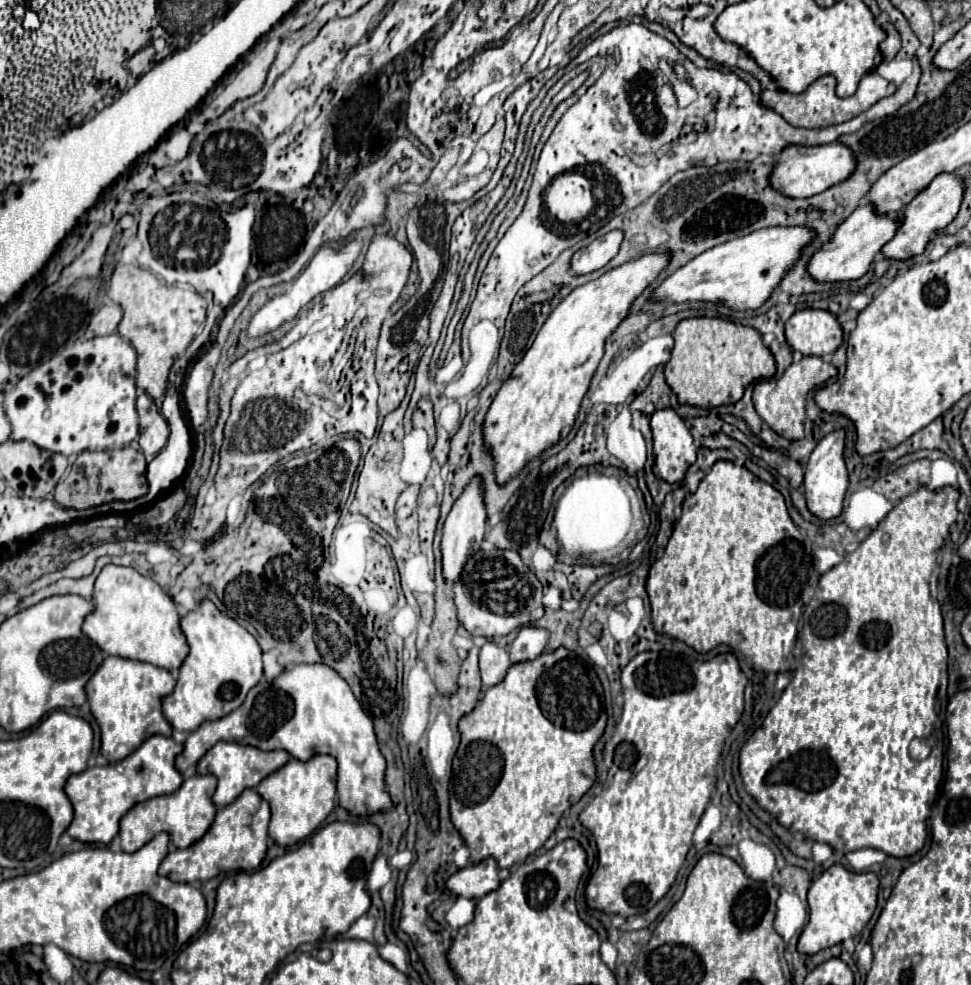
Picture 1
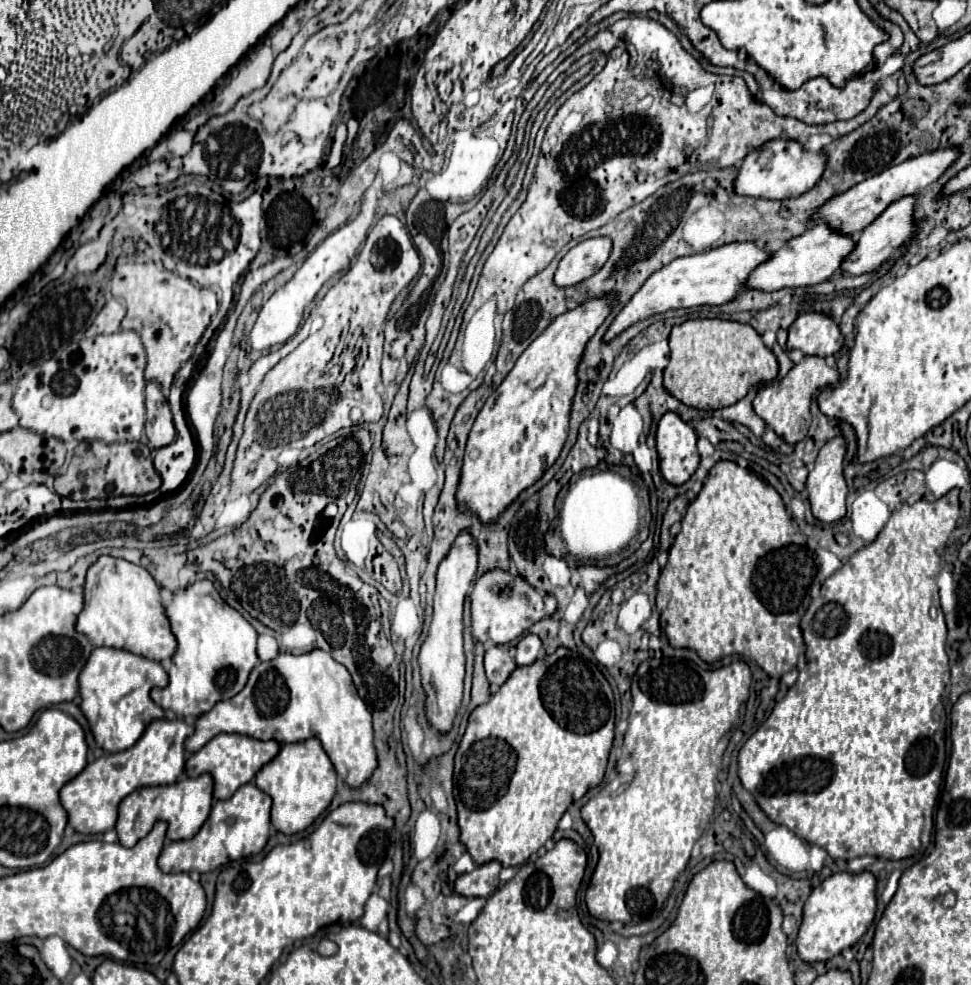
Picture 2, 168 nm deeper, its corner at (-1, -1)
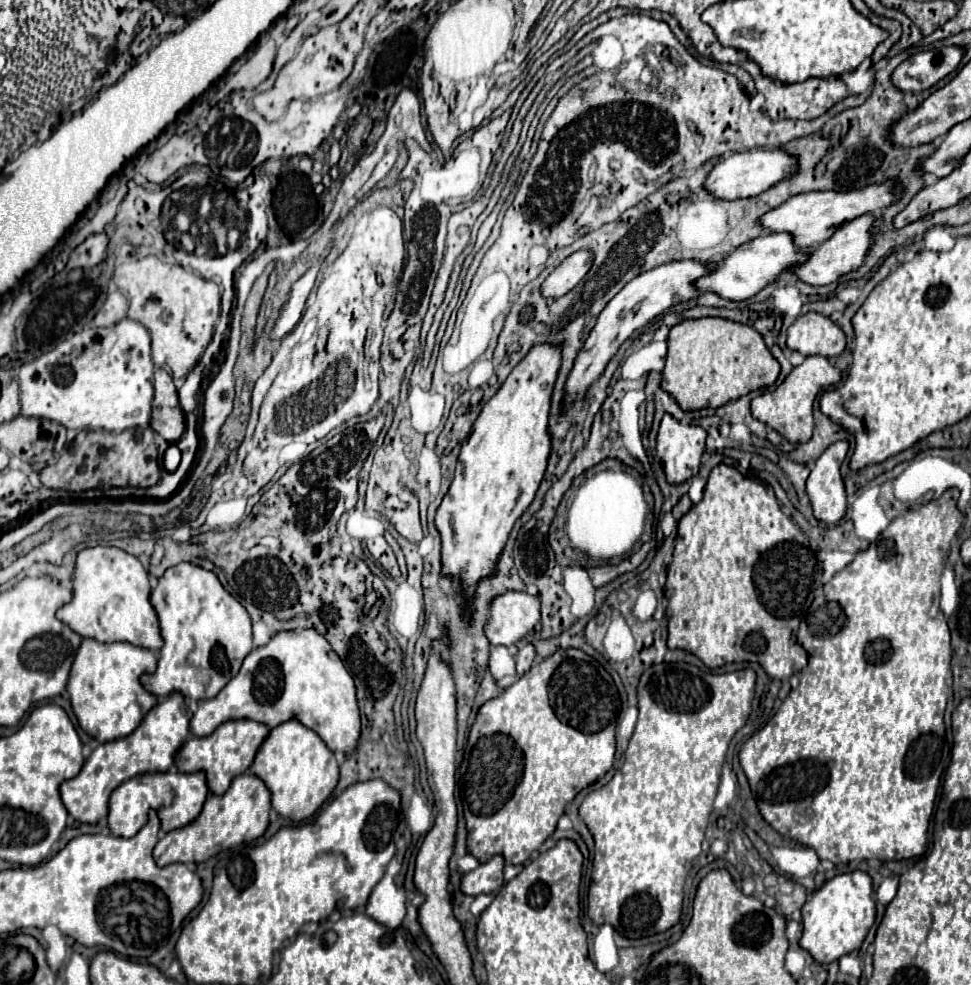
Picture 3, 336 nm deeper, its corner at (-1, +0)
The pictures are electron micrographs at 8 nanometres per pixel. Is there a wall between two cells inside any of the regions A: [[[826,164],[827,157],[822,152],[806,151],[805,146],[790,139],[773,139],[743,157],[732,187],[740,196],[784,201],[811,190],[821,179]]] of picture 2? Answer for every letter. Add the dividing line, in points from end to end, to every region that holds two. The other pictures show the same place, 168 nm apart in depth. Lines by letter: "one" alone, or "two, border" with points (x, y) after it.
A: one

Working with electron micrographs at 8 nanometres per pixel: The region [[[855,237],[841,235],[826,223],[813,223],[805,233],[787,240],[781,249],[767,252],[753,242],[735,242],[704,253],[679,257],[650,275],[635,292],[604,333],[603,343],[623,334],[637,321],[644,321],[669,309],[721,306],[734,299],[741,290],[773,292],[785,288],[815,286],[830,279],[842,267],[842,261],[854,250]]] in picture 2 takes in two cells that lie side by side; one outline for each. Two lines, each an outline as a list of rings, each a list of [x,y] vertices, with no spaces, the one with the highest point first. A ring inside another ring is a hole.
[[[813,223],[805,233],[787,240],[781,249],[770,251],[767,262],[759,263],[751,271],[745,288],[773,292],[785,288],[815,286],[830,279],[842,267],[842,261],[854,250],[855,237],[841,235],[831,230],[826,223]]]
[[[735,242],[671,261],[650,275],[623,309],[617,313],[603,335],[603,343],[615,340],[619,334],[623,334],[637,321],[650,319],[669,309],[693,307],[699,309],[700,305],[707,305],[706,308],[709,308],[730,302],[741,290],[745,289],[745,283],[751,271],[755,270],[759,263],[767,262],[767,258],[770,258],[770,252],[767,252],[766,248],[757,246],[753,242]]]

